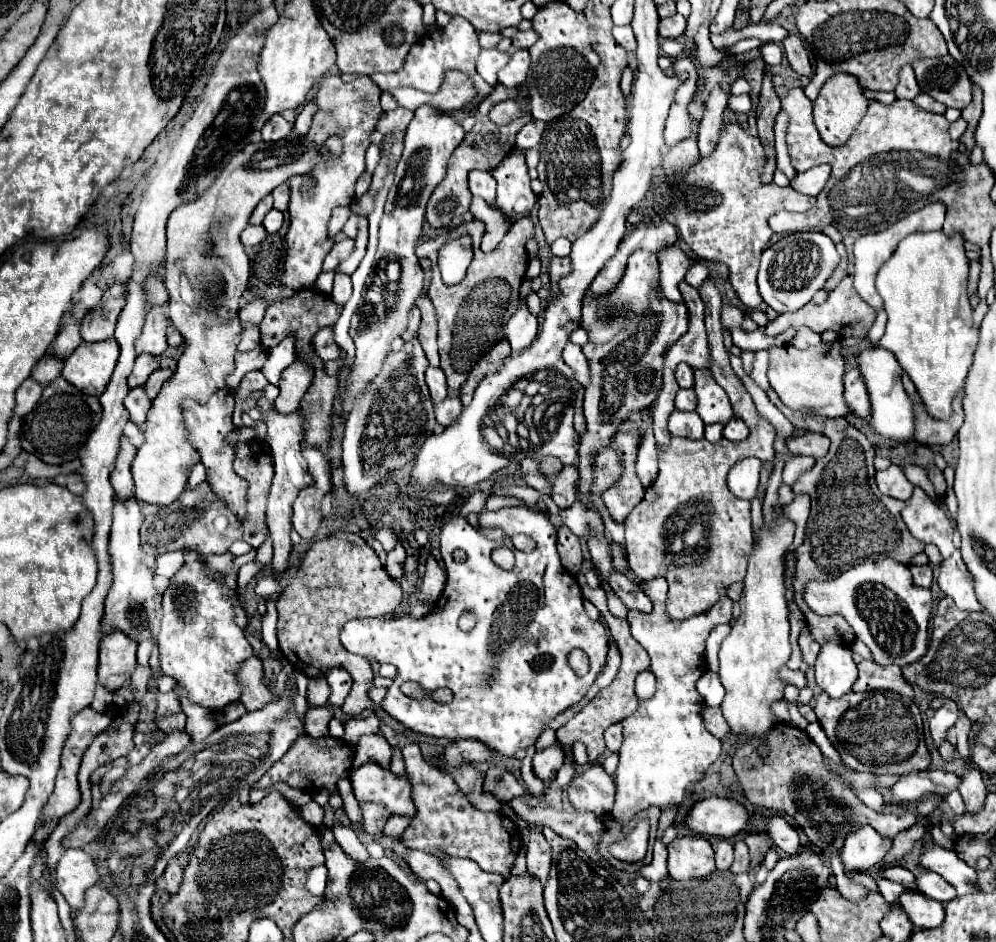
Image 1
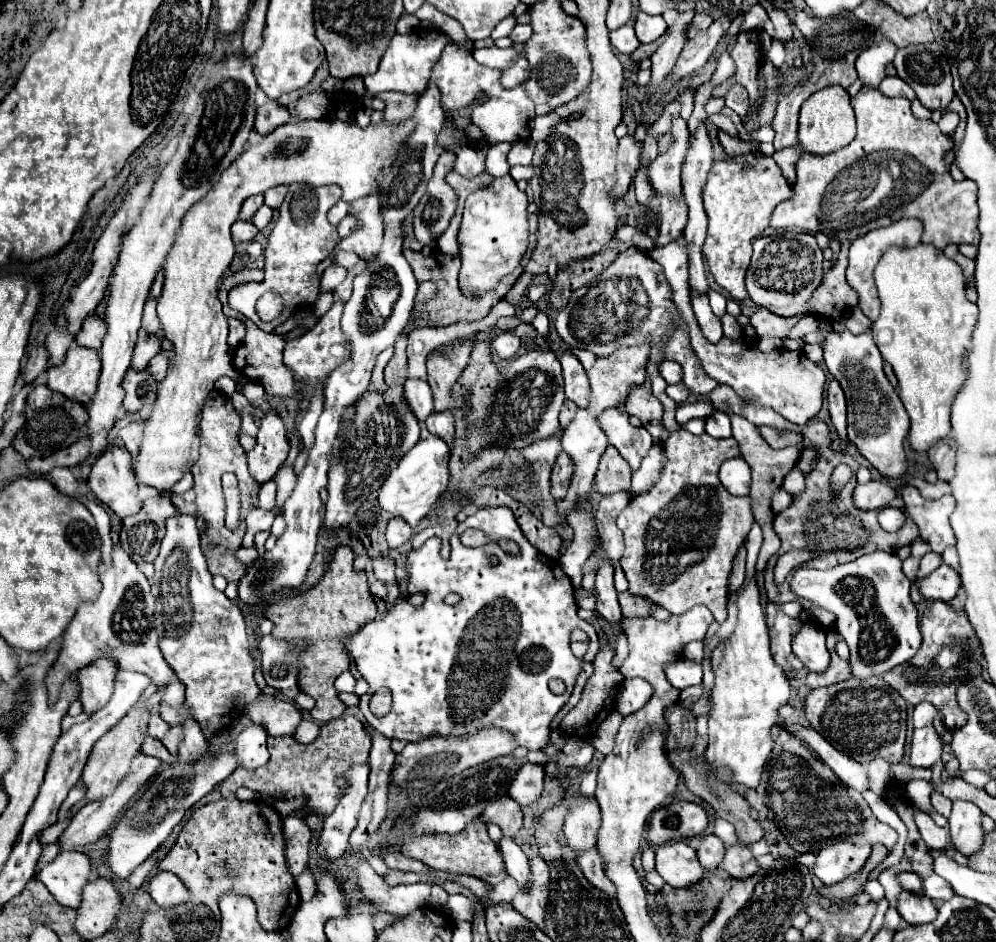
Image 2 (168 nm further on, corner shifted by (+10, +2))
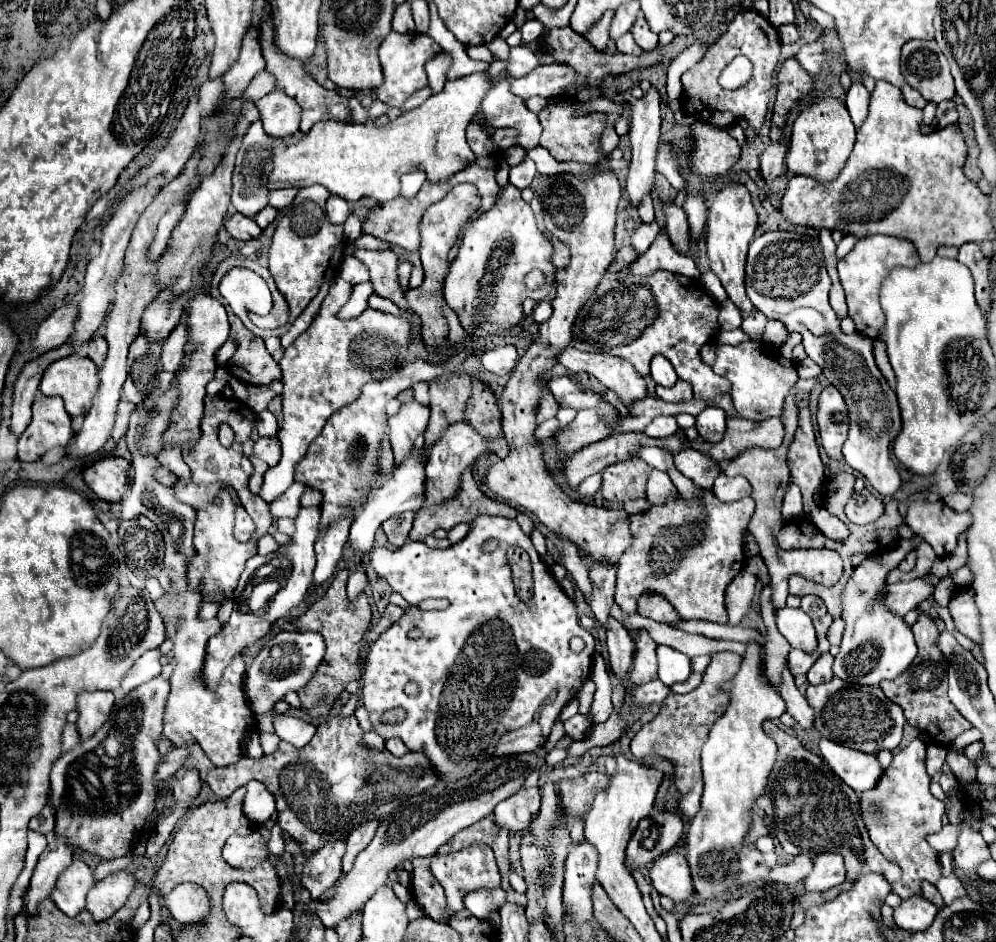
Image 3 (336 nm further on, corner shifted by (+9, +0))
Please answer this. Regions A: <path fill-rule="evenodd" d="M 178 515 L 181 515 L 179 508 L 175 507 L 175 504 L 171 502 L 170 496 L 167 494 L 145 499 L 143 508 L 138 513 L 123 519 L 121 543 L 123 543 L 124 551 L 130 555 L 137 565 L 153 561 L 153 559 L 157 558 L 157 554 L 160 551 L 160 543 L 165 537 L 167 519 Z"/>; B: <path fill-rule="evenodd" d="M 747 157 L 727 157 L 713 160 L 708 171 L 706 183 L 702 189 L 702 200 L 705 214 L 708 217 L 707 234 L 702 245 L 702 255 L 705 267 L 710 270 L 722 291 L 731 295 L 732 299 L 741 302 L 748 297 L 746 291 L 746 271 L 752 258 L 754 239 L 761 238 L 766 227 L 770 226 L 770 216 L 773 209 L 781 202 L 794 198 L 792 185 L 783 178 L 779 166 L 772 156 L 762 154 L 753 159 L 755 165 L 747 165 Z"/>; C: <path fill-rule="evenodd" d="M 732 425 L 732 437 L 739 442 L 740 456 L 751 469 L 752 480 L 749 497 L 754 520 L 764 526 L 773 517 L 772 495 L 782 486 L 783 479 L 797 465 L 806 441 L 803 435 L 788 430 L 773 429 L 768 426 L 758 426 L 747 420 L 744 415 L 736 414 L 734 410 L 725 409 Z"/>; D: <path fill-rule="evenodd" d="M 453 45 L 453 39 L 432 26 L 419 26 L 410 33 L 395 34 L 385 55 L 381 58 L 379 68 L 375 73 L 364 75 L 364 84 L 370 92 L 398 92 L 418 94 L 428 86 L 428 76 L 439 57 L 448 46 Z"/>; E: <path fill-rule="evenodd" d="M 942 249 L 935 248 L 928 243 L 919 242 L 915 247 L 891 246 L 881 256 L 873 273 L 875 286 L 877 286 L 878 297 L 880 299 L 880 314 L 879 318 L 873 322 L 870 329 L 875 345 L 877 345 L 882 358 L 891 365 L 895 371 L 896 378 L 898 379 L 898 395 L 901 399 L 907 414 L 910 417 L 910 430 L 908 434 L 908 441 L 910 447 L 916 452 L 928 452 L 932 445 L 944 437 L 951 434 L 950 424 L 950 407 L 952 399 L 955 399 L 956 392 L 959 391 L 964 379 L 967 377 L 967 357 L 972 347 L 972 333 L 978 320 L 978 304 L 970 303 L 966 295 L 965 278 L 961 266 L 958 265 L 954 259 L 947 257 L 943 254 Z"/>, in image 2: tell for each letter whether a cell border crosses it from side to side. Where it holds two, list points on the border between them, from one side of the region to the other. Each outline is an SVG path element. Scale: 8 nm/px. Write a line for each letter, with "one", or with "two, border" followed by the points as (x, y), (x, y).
A: one
B: one
C: two, border (759, 426), (758, 429), (762, 438), (772, 448), (804, 445)
D: one
E: one

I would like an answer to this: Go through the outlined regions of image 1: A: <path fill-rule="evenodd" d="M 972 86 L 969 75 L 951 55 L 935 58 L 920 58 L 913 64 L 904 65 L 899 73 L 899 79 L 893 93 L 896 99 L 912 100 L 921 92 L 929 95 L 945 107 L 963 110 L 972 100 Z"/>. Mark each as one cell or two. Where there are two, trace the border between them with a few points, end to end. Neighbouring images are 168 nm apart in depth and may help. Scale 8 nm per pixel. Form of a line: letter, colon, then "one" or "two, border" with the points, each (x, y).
A: two, border (911, 64), (916, 83), (921, 91)

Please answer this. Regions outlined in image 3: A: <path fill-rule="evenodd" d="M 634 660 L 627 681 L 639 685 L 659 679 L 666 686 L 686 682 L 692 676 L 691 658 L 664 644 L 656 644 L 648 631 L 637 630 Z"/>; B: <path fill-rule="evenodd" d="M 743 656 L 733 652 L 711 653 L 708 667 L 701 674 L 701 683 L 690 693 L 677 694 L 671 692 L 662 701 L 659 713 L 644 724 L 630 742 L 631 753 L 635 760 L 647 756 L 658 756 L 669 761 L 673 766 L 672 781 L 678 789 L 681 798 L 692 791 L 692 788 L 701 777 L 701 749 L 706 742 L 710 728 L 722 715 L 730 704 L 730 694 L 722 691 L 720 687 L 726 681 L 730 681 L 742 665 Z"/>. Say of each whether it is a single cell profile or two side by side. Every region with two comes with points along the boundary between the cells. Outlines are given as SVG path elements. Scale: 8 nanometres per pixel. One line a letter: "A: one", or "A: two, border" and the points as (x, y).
A: two, border (657, 644), (656, 661), (657, 678)
B: one

